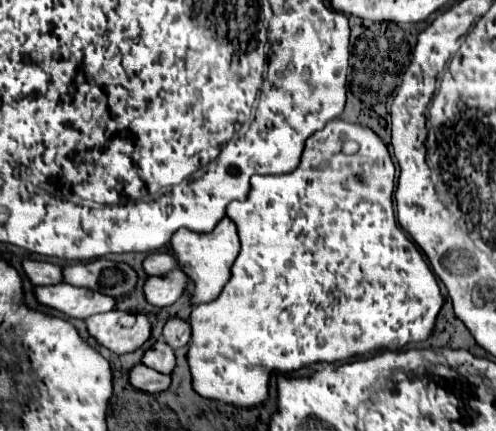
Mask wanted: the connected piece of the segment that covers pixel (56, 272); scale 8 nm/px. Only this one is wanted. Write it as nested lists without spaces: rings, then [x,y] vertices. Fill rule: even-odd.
[[[23,261],[23,269],[27,277],[33,281],[33,285],[57,285],[63,283],[63,267],[53,265],[47,261]]]

